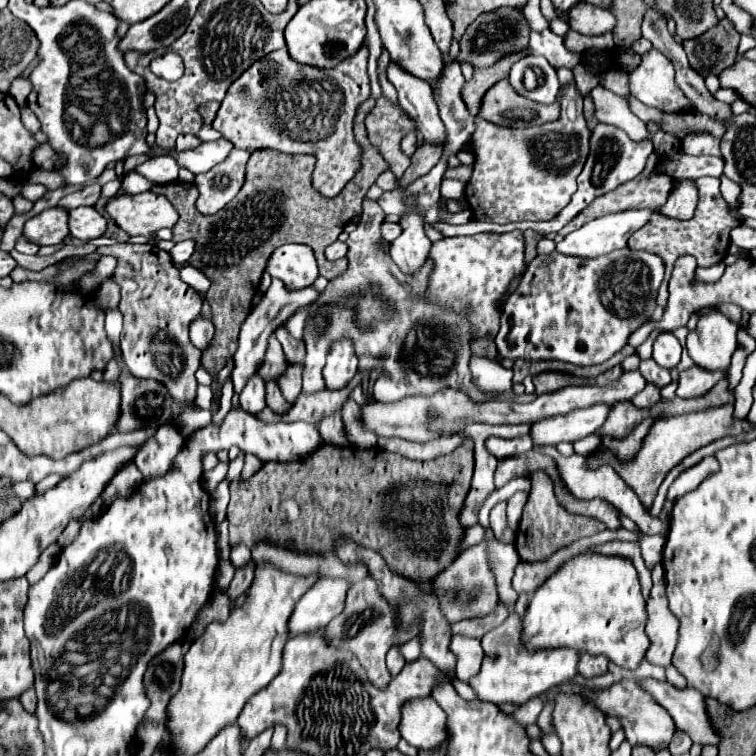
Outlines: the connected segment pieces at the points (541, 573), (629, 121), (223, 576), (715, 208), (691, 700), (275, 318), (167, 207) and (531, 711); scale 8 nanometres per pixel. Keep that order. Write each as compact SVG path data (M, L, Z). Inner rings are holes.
M625 528L617 530L617 532L611 532L611 530L603 530L599 534L593 534L589 538L581 538L577 542L573 542L571 546L567 548L561 548L561 550L555 552L551 558L547 558L541 562L522 562L516 566L514 575L512 578L512 587L515 588L517 594L533 594L559 566L565 564L565 560L573 558L575 554L581 554L581 552L587 552L591 546L599 546L599 544L605 544L609 540L638 540L639 533L629 532Z
M597 86L591 90L591 98L595 104L595 118L599 122L609 122L615 126L621 126L631 138L643 138L647 134L645 122L639 120L631 110L623 96L613 94L611 90Z
M229 560L219 564L219 586L221 586L221 592L225 592L225 590L227 590L227 584L231 582L233 574L235 574L235 570L233 570L233 566L231 566L231 562L229 562Z
M701 177L695 180L699 190L699 202L695 216L691 220L673 220L673 218L663 218L663 214L653 212L649 222L639 228L635 234L631 234L629 238L629 248L631 250L647 250L653 252L657 256L663 258L665 262L665 280L659 288L659 296L657 296L657 304L661 308L667 306L667 282L671 278L673 272L673 264L681 254L691 254L697 258L699 266L713 266L719 264L723 260L723 246L725 246L725 256L727 256L727 244L729 244L729 232L741 224L741 220L731 216L731 208L725 202L725 198L719 192L720 179L715 177Z
M641 678L639 686L643 686L671 714L677 728L687 732L693 742L719 744L719 736L709 724L703 694L699 694L699 690L689 686L679 690L671 686L667 680L655 678Z
M277 278L271 282L271 286L267 288L267 292L261 296L259 304L251 308L249 316L245 318L243 326L241 326L241 334L239 334L239 348L235 352L235 368L231 372L231 380L235 384L235 392L241 392L243 386L247 384L247 380L255 374L255 368L263 362L265 350L267 350L267 340L269 336L301 306L313 302L319 298L319 292L313 290L311 286L307 290L287 290L283 286L283 282L279 282Z
M153 192L117 196L105 206L105 212L129 236L145 238L153 238L161 228L173 228L179 220L175 206L171 206L171 202L167 202L161 194Z
M531 698L531 702L519 706L519 708L513 712L513 716L515 716L517 722L521 722L521 724L537 724L537 716L539 716L541 710L543 710L541 698Z

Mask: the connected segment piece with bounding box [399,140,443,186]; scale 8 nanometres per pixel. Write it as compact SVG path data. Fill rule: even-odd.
M423 140L423 144L421 144L421 146L417 148L417 152L411 156L411 166L405 170L405 174L403 174L403 178L399 180L399 184L401 184L401 186L407 186L407 184L411 184L413 180L417 180L419 176L427 174L427 172L439 162L441 152L443 152L441 146L431 146L431 142L427 144L427 142Z

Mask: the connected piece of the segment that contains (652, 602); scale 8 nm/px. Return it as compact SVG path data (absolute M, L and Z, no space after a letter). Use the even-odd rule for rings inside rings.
M663 564L653 566L653 590L647 600L647 628L645 634L651 640L651 646L647 648L647 662L667 666L671 664L671 654L677 644L677 628L679 622L671 614L667 606L667 596L665 596L665 570Z

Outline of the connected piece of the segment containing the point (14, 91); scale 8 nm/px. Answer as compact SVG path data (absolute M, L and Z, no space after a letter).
M28 76L16 78L10 86L9 94L13 96L20 107L24 107L27 104L27 96L30 94L31 88Z

